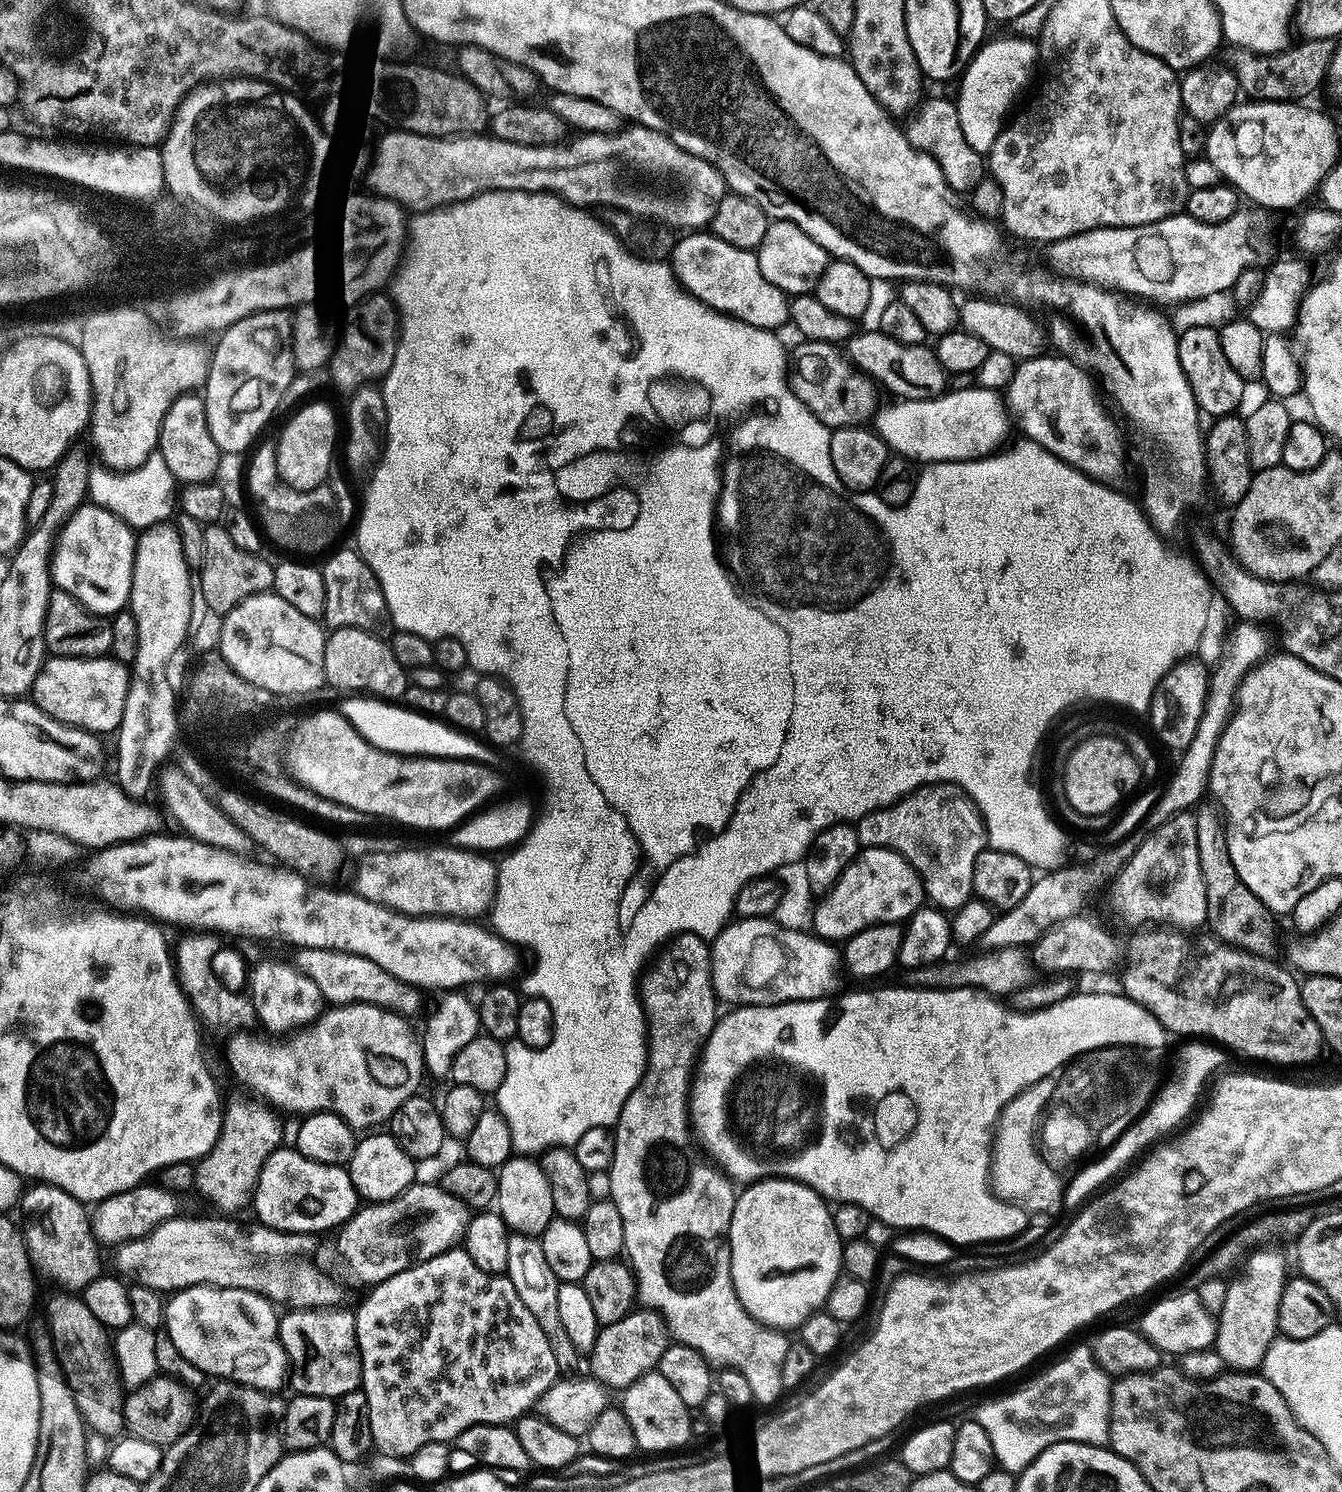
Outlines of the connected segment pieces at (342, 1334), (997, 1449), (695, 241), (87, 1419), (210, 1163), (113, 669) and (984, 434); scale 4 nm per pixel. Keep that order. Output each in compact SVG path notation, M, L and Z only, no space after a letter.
M344 1306L334 1308L297 1308L288 1310L279 1317L280 1341L284 1353L288 1356L290 1369L290 1388L301 1396L331 1396L339 1398L361 1387L360 1351L356 1337L356 1313L344 1309Z
M1072 1348L1061 1360L1056 1360L1045 1372L1037 1374L1033 1380L1025 1382L1021 1388L1000 1396L997 1400L988 1400L980 1404L974 1412L974 1418L988 1434L990 1444L994 1446L995 1463L1001 1469L1013 1474L1024 1471L1025 1466L1034 1462L1042 1450L1058 1442L1082 1442L1083 1444L1108 1444L1108 1427L1112 1410L1113 1377L1092 1357L1088 1348Z
M692 230L682 236L670 249L670 263L680 283L692 296L750 326L780 330L783 324L789 323L790 297L778 290L774 282L766 280L755 251L730 246L730 242L722 242L722 238L708 230Z
M60 1294L64 1296L56 1296L52 1301L48 1304L48 1326L50 1329L50 1335L52 1338L52 1344L56 1348L56 1357L58 1358L58 1362L62 1366L62 1370L66 1374L66 1378L68 1379L68 1385L70 1386L70 1390L74 1394L74 1402L78 1406L78 1410L80 1411L80 1416L84 1419L85 1425L95 1435L97 1436L105 1436L107 1438L116 1438L121 1435L125 1431L124 1426L124 1398L126 1395L126 1388L121 1381L120 1371L117 1368L117 1359L114 1355L114 1344L110 1339L109 1329L106 1329L102 1326L102 1322L98 1322L98 1318L94 1318L94 1314L90 1314L90 1306L86 1306L86 1302L83 1298L76 1294Z
M240 1096L223 1105L224 1117L218 1138L212 1149L194 1164L195 1191L200 1191L220 1214L236 1214L239 1208L247 1204L249 1207L266 1158L270 1158L270 1154L282 1144L277 1113L267 1103L252 1099Z
M49 655L34 678L30 699L50 718L87 732L115 733L129 711L129 665L108 656L70 658Z
M951 389L929 400L897 399L892 403L896 404L876 414L874 430L895 455L914 461L982 460L999 453L1008 431L1014 428L1005 397L994 389Z

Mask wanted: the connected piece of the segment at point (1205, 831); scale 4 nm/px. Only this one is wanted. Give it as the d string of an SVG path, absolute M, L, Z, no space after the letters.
M1199 805L1195 811L1196 824L1195 829L1198 837L1198 858L1199 868L1202 870L1203 884L1206 886L1207 894L1207 925L1211 933L1217 939L1223 941L1229 947L1242 949L1244 952L1249 952L1252 955L1271 957L1276 946L1276 916L1268 907L1250 890L1240 877L1237 870L1230 859L1229 842L1227 829L1223 824L1219 811L1213 806Z

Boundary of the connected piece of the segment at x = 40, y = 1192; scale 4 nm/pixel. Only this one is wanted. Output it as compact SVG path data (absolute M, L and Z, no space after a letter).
M40 1182L23 1193L23 1208L28 1215L28 1221L22 1224L24 1244L28 1247L33 1269L43 1279L45 1276L46 1279L61 1284L64 1287L61 1289L64 1290L82 1290L102 1275L101 1249L92 1236L92 1217L83 1200L74 1198L69 1192L56 1188L53 1184Z

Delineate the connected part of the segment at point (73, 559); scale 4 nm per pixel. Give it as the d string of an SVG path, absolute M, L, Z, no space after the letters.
M85 502L64 523L52 550L52 583L82 602L97 616L111 618L125 611L131 594L131 572L137 537L108 509Z

